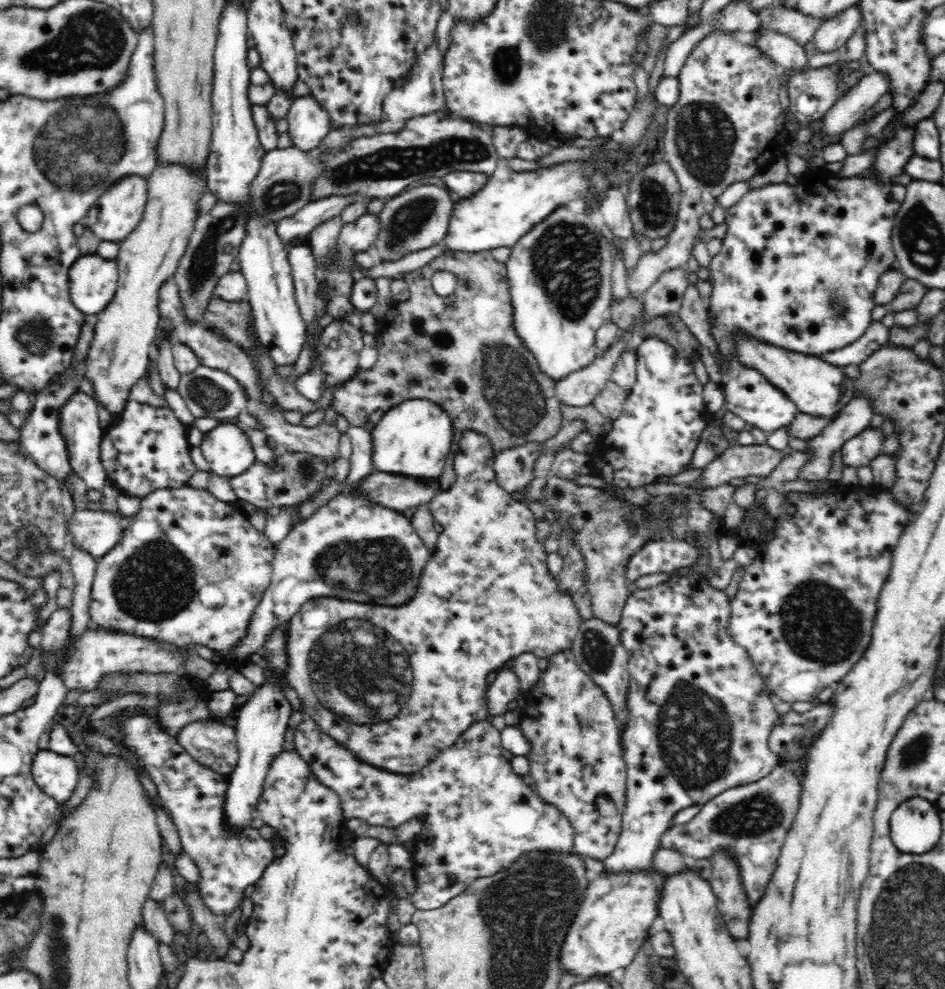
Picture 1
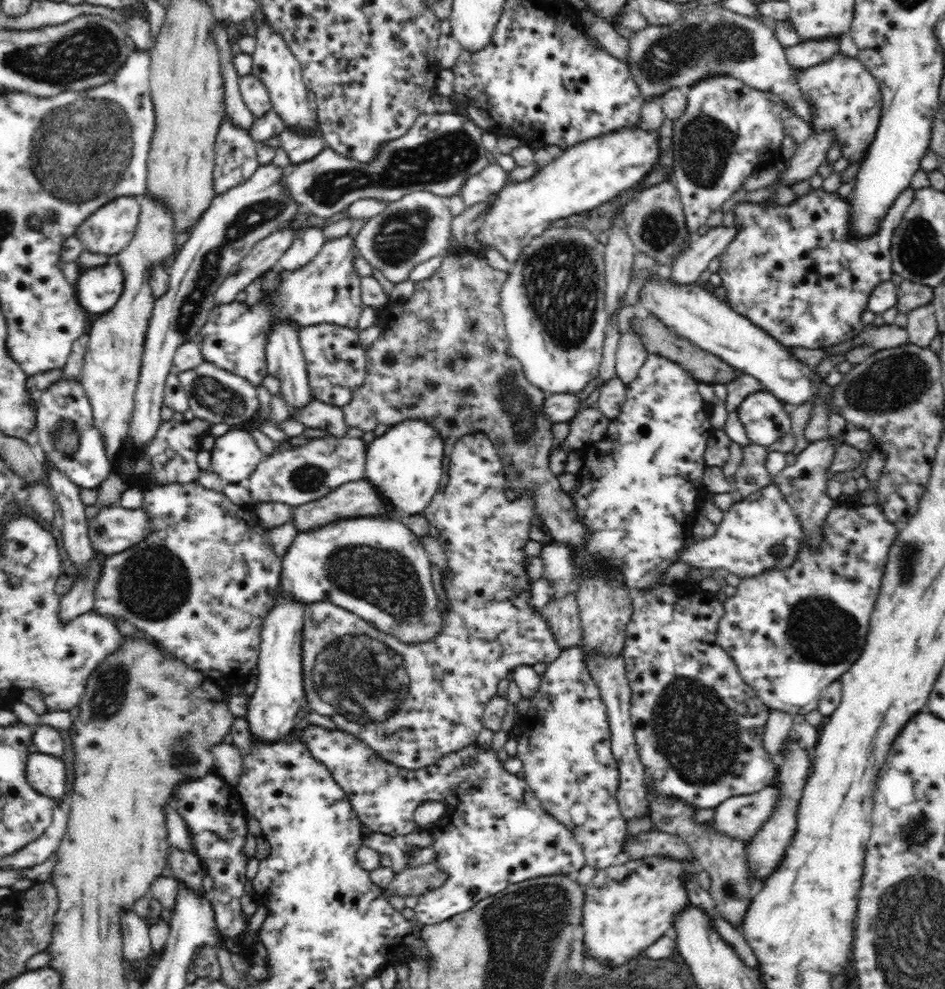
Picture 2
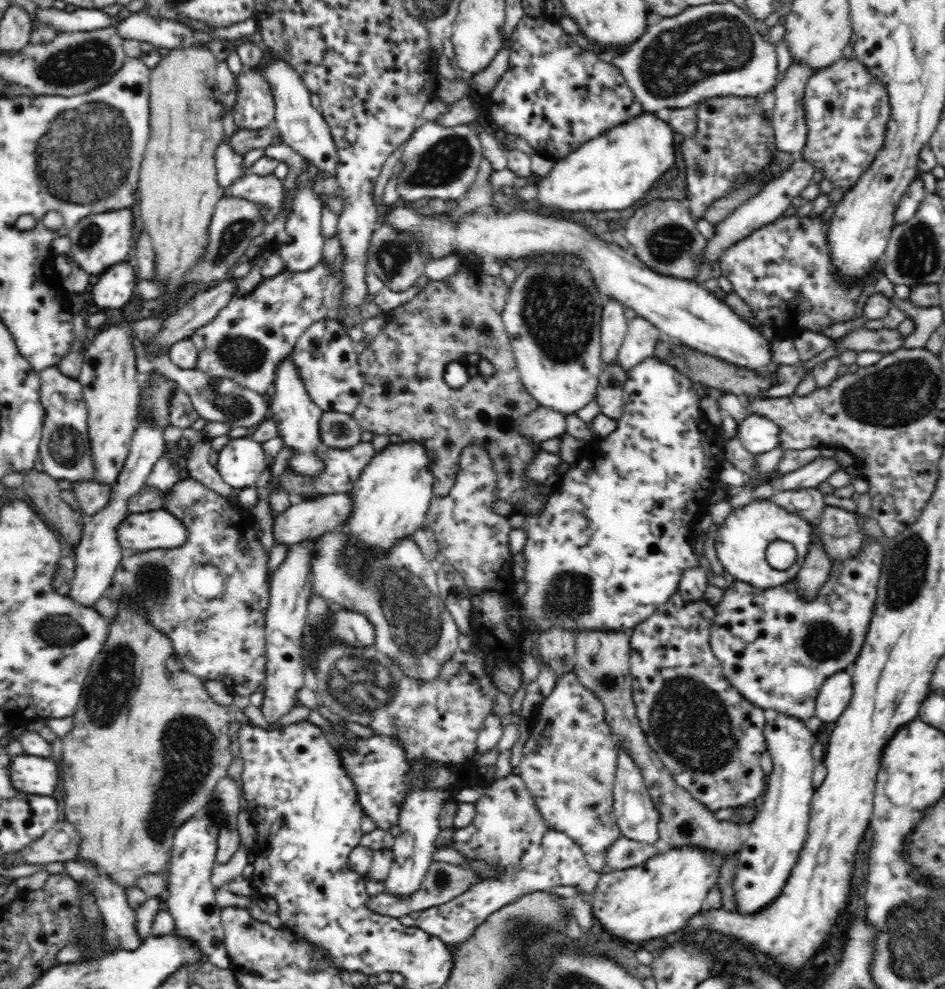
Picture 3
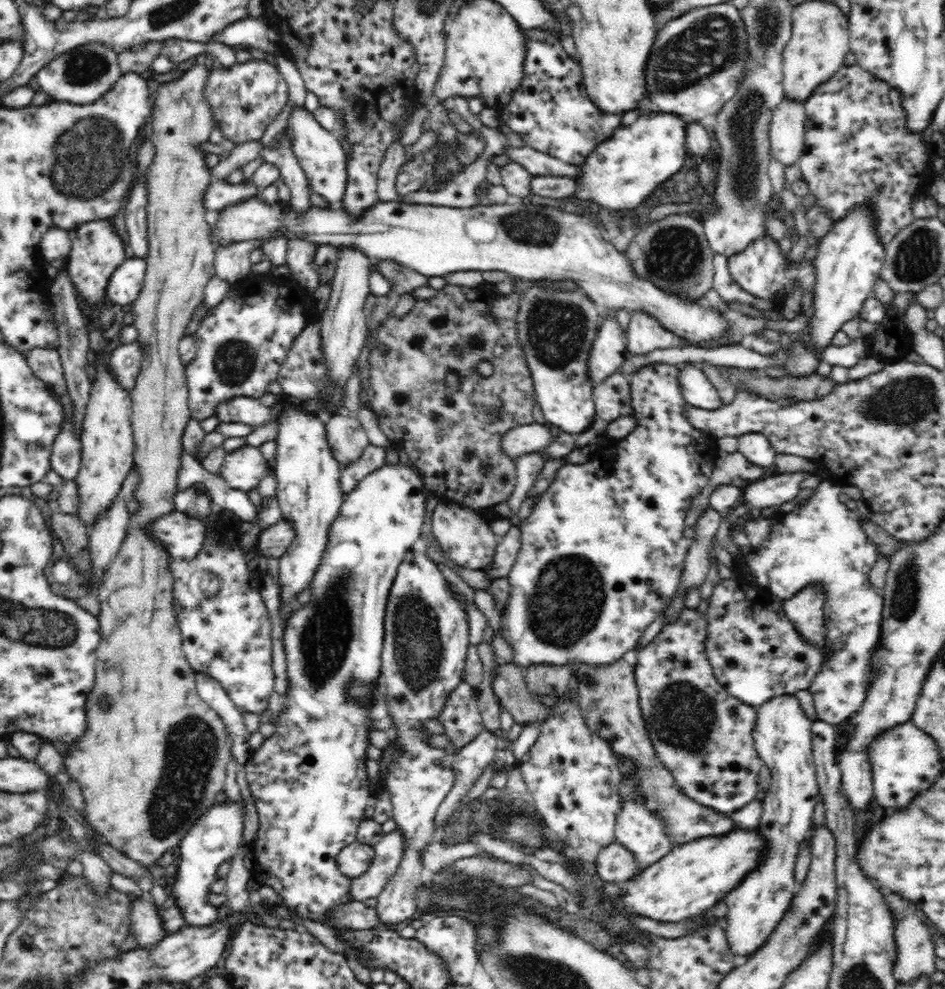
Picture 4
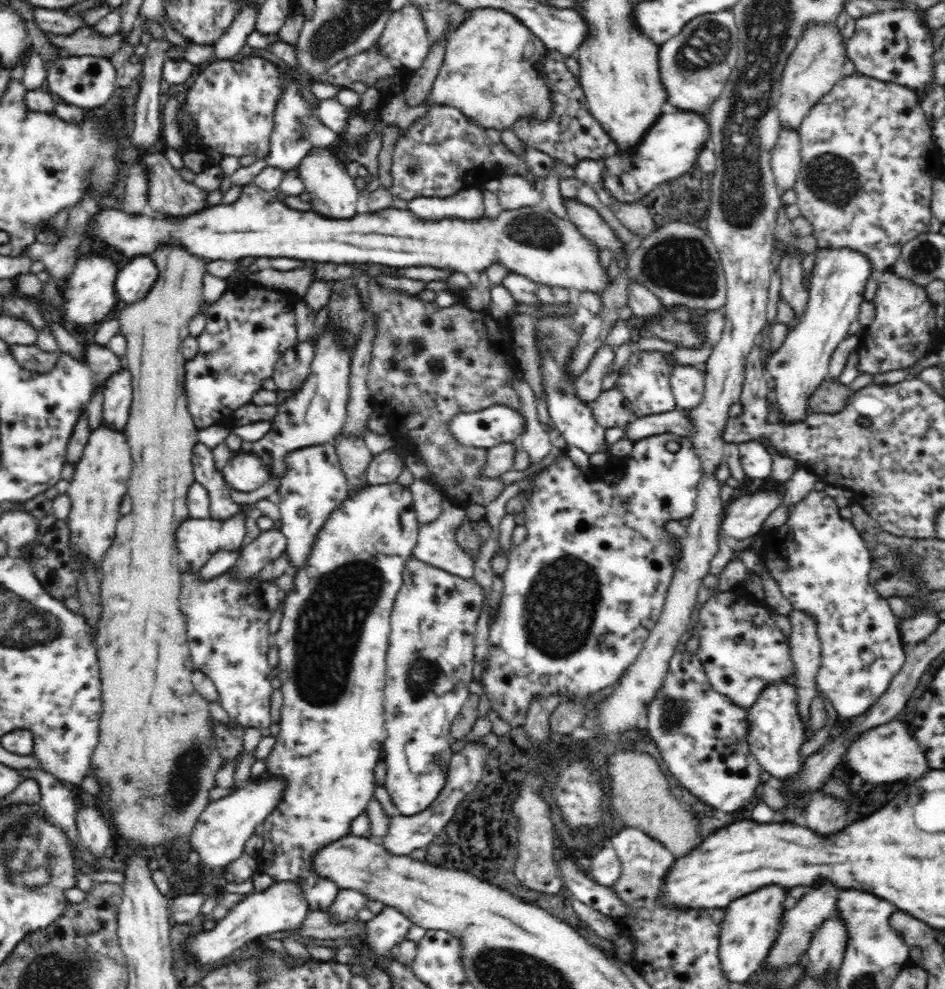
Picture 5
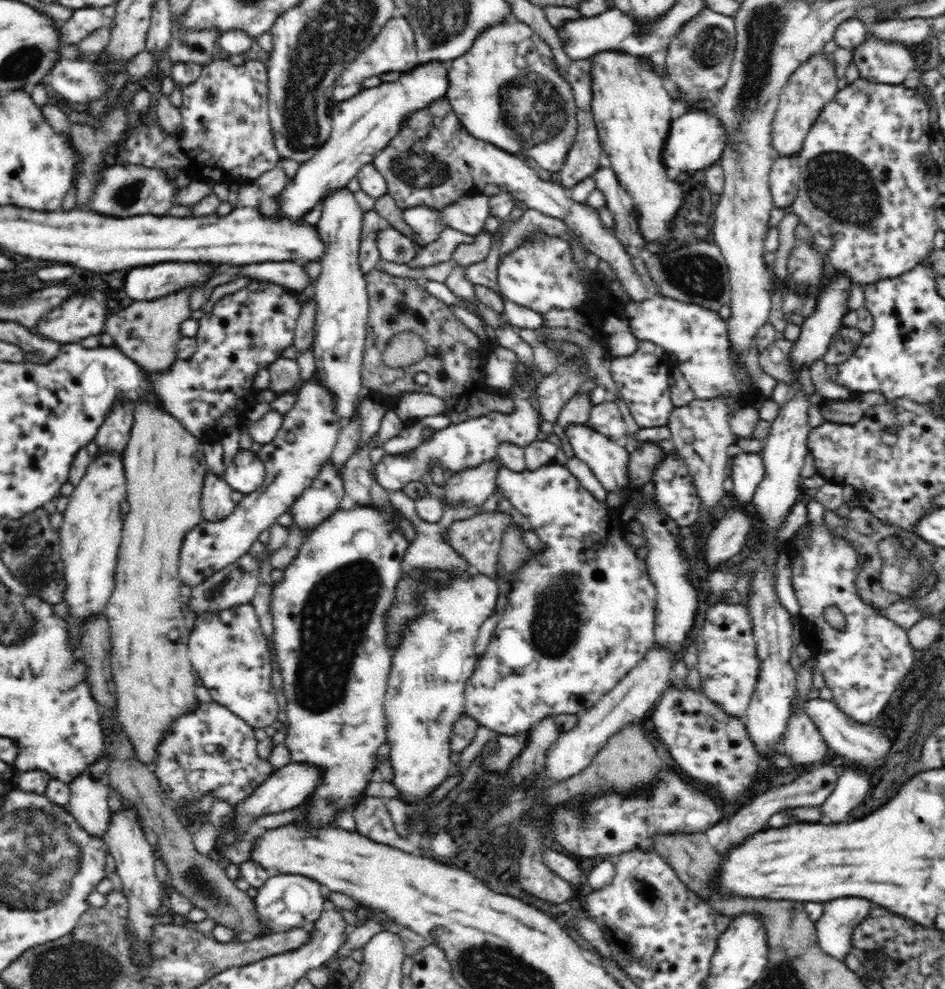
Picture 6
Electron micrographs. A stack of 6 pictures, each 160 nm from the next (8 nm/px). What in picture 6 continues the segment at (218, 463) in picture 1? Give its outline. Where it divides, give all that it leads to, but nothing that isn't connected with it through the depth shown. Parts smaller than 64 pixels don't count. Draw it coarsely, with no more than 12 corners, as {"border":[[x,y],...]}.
{"border":[[250,449],[224,468],[241,496],[261,488],[265,466]]}

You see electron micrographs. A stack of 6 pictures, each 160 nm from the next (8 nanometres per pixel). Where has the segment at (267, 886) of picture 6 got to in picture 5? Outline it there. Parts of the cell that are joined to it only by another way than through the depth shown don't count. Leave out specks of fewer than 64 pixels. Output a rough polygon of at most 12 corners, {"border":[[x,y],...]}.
{"border":[[275,881],[185,942],[221,964],[263,935],[299,929],[310,911],[296,881]]}

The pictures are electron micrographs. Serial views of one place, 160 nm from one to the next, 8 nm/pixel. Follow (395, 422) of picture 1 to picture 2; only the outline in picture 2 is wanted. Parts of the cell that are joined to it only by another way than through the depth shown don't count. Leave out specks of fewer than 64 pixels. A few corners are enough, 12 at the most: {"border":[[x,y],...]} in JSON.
{"border":[[417,417],[367,444],[364,478],[404,521],[439,492],[444,441]]}

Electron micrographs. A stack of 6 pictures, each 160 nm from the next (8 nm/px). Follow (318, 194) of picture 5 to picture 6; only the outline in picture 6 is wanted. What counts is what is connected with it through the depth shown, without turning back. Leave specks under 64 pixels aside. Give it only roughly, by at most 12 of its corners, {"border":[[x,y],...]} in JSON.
{"border":[[328,192],[315,289],[318,379],[342,424],[365,392],[362,209]]}

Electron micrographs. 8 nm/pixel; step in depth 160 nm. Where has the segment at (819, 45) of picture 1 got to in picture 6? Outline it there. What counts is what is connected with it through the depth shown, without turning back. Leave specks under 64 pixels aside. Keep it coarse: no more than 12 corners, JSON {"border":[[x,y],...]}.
{"border":[[776,157],[769,187],[773,206],[796,198],[798,158]]}

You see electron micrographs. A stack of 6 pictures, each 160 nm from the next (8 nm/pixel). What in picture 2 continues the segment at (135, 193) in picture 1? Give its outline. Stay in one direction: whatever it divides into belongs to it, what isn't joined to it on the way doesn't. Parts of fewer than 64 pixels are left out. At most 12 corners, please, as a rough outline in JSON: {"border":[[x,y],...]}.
{"border":[[120,196],[77,232],[88,252],[114,259],[135,236],[140,198]]}

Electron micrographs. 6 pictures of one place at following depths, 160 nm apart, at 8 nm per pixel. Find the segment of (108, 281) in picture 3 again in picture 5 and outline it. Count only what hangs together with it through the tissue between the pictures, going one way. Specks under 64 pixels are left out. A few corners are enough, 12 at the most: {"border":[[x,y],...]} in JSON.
{"border":[[136,258],[118,272],[116,294],[142,300],[158,278],[156,263]]}

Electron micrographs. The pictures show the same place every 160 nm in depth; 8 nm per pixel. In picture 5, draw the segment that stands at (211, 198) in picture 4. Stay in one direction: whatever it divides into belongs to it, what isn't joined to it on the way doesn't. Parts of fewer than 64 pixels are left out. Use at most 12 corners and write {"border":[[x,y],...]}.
{"border":[[162,152],[143,158],[154,215],[208,208],[209,192],[184,181]]}

